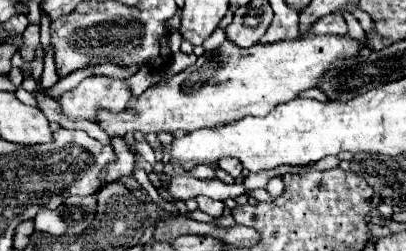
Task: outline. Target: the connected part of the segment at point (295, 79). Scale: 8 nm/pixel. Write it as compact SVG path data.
M307 34L305 38L295 38L295 40L283 40L275 44L255 44L251 48L237 48L233 42L225 40L225 44L213 52L207 52L197 58L197 62L183 72L161 80L153 86L149 86L141 96L131 100L129 106L123 112L109 112L109 110L99 110L97 112L97 124L101 130L105 130L109 136L125 136L127 132L175 132L175 130L199 130L199 128L215 128L223 124L231 124L235 120L241 120L245 116L267 116L277 104L289 102L299 96L299 92L307 88L315 88L329 64L339 58L349 58L355 56L361 50L361 44L351 38L351 36L315 36Z

